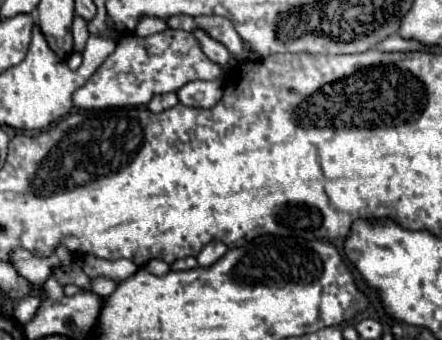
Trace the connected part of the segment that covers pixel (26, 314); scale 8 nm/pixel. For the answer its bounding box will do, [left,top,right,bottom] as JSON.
[16,298,40,324]

